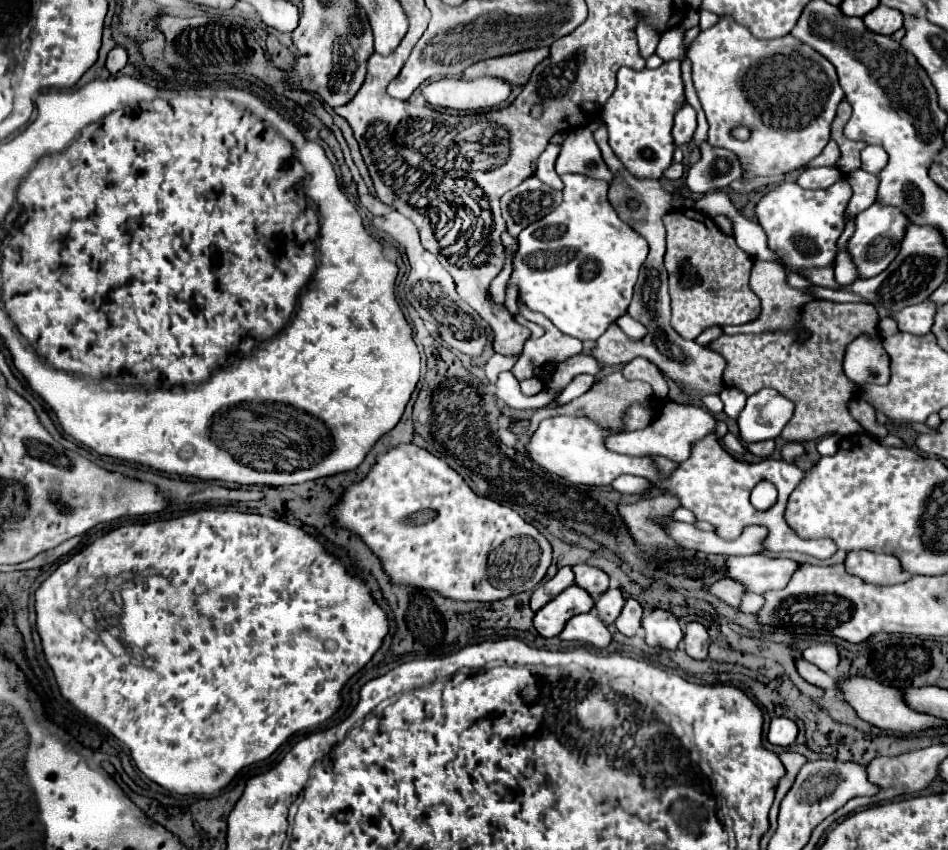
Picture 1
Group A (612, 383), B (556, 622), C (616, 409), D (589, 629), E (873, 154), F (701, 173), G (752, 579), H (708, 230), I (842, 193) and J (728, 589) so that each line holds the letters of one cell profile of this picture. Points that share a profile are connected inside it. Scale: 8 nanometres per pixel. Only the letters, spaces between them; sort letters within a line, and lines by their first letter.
A C
B
D
E
F
G
H
I
J

